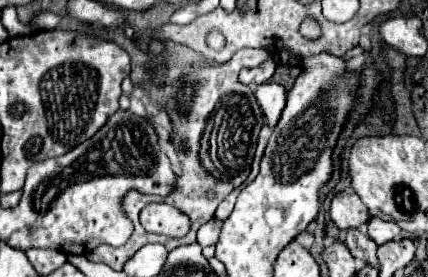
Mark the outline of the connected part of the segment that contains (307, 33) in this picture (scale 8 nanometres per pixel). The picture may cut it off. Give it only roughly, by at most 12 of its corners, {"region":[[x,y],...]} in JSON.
{"region":[[307,17],[300,26],[301,34],[308,39],[321,35],[320,25]]}

